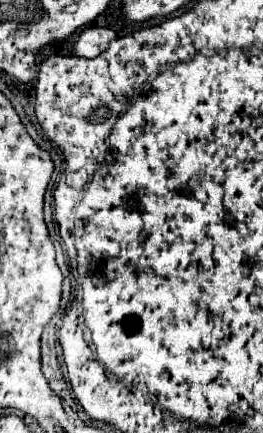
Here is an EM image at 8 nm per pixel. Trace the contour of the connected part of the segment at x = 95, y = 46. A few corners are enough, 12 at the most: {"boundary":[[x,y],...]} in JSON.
{"boundary":[[90,26],[80,32],[74,54],[96,58],[116,38],[110,28]]}

